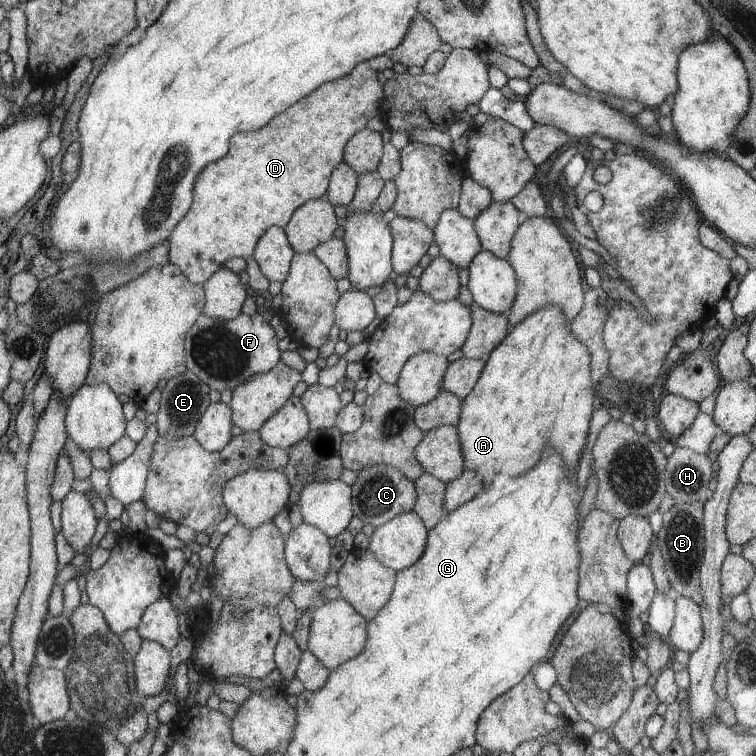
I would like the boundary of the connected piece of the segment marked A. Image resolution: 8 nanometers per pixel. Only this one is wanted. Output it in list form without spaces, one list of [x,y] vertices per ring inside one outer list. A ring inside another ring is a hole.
[[[548,304],[547,307],[540,308],[538,312],[534,312],[534,314],[527,316],[526,319],[510,328],[510,334],[503,340],[503,343],[488,355],[487,367],[483,368],[483,374],[480,375],[475,390],[466,396],[466,398],[462,398],[462,418],[456,426],[458,428],[460,441],[463,444],[463,456],[467,460],[466,468],[476,470],[476,474],[478,474],[478,476],[482,478],[482,482],[484,482],[484,487],[486,484],[490,484],[498,474],[520,476],[520,474],[524,474],[526,470],[532,470],[532,468],[539,463],[538,458],[542,456],[542,450],[548,447],[556,448],[556,452],[560,453],[560,456],[564,456],[564,460],[568,462],[568,464],[566,464],[568,468],[575,468],[578,465],[580,454],[582,454],[582,450],[586,448],[586,442],[589,442],[588,428],[590,428],[590,416],[592,416],[592,412],[595,412],[594,398],[598,398],[594,396],[591,360],[591,349],[572,332],[568,318],[564,316],[564,312],[560,309],[558,304]]]

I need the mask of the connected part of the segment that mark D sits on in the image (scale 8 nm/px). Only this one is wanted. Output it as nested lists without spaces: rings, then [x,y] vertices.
[[[364,61],[356,66],[348,76],[344,76],[344,78],[340,78],[340,80],[335,80],[331,83],[324,83],[322,87],[318,87],[314,92],[311,92],[310,95],[305,96],[303,99],[300,99],[298,103],[288,107],[288,112],[282,111],[280,116],[276,116],[276,120],[272,120],[272,124],[268,124],[268,126],[264,126],[264,128],[260,128],[260,130],[256,130],[256,132],[239,132],[233,135],[226,156],[223,156],[222,159],[217,160],[215,163],[208,164],[208,166],[200,172],[198,178],[196,178],[190,210],[188,210],[184,218],[174,227],[170,238],[168,238],[169,262],[180,268],[187,275],[188,280],[193,281],[196,285],[202,286],[202,284],[206,283],[207,280],[222,267],[222,264],[224,264],[226,260],[236,257],[244,257],[246,259],[254,254],[259,239],[262,238],[268,228],[284,228],[290,222],[294,212],[302,207],[304,203],[322,198],[322,194],[324,194],[326,188],[328,188],[328,178],[330,178],[332,172],[342,164],[343,156],[346,154],[347,143],[354,138],[356,132],[364,130],[364,126],[366,126],[366,122],[370,120],[370,116],[376,116],[376,114],[378,114],[378,106],[382,106],[380,102],[383,102],[382,96],[384,96],[384,94],[382,94],[382,86],[378,84],[376,74],[368,68],[368,61]]]

